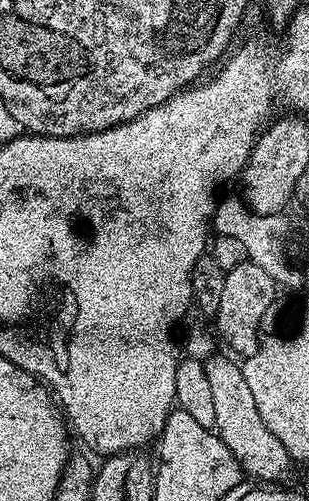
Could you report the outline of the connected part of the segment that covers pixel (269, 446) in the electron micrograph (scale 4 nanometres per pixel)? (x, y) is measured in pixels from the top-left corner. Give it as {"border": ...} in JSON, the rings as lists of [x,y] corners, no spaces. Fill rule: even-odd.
{"border":[[[214,355],[203,362],[213,398],[214,432],[218,433],[225,447],[229,447],[248,478],[256,477],[259,480],[256,482],[259,483],[279,481],[290,471],[293,458],[289,451],[285,451],[281,439],[277,439],[277,435],[273,435],[273,431],[265,427],[265,419],[261,419],[261,411],[257,411],[257,403],[253,400],[253,390],[249,388],[249,383],[245,383],[240,362],[227,357]]]}

